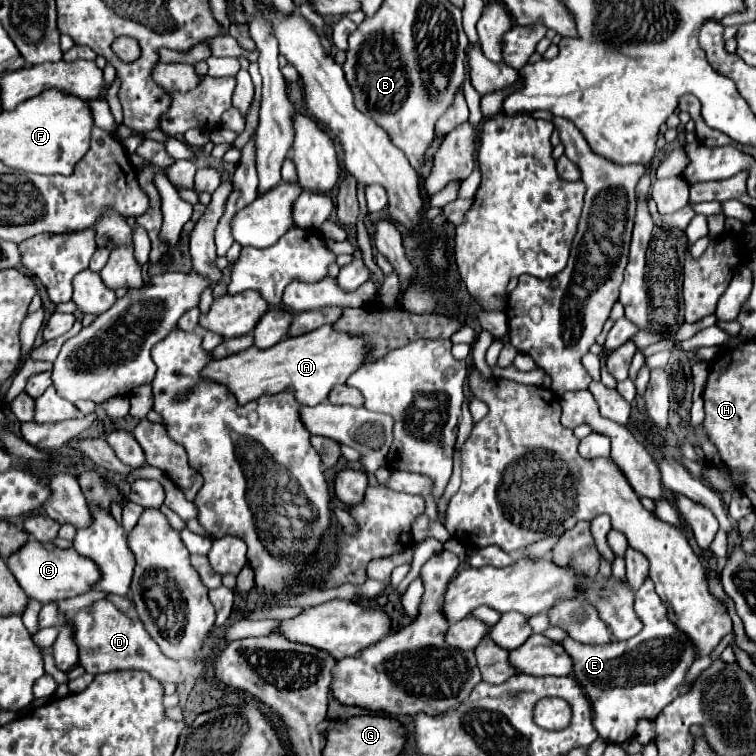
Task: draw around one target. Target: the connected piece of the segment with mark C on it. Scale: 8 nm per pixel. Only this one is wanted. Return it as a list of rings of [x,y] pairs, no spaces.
[[[29,537],[27,543],[15,553],[11,553],[5,563],[21,589],[25,589],[25,593],[29,593],[29,597],[39,603],[63,601],[91,591],[93,581],[97,581],[99,577],[97,565],[93,565],[93,561],[89,561],[87,557],[81,557],[75,549],[59,549],[53,543],[39,543],[33,537]]]

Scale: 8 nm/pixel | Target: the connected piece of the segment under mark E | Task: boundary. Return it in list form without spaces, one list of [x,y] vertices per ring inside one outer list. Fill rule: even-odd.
[[[647,579],[637,591],[635,591],[635,611],[643,623],[643,629],[637,637],[627,641],[609,641],[605,645],[593,645],[593,643],[579,643],[573,639],[563,639],[561,645],[569,653],[573,661],[573,677],[577,683],[585,689],[585,695],[591,701],[593,707],[593,725],[601,739],[607,743],[625,743],[635,735],[635,725],[639,717],[655,719],[657,713],[671,703],[677,695],[687,691],[681,687],[683,677],[693,663],[693,645],[689,645],[689,639],[673,625],[669,625],[669,619],[665,617],[665,605],[661,605],[661,599],[657,597],[653,589],[653,581]],[[639,661],[643,667],[655,667],[657,675],[649,681],[649,677],[633,679],[629,681],[629,669],[633,663]]]

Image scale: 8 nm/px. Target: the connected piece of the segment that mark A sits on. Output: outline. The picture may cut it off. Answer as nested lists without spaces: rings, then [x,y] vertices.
[[[331,325],[309,331],[299,337],[287,337],[269,349],[245,349],[241,353],[229,355],[225,359],[205,365],[201,377],[221,383],[235,395],[239,405],[259,399],[261,395],[277,395],[283,391],[293,391],[293,397],[301,405],[319,405],[327,401],[329,391],[341,385],[365,363],[365,345],[357,337],[347,337],[347,333],[333,333]]]

